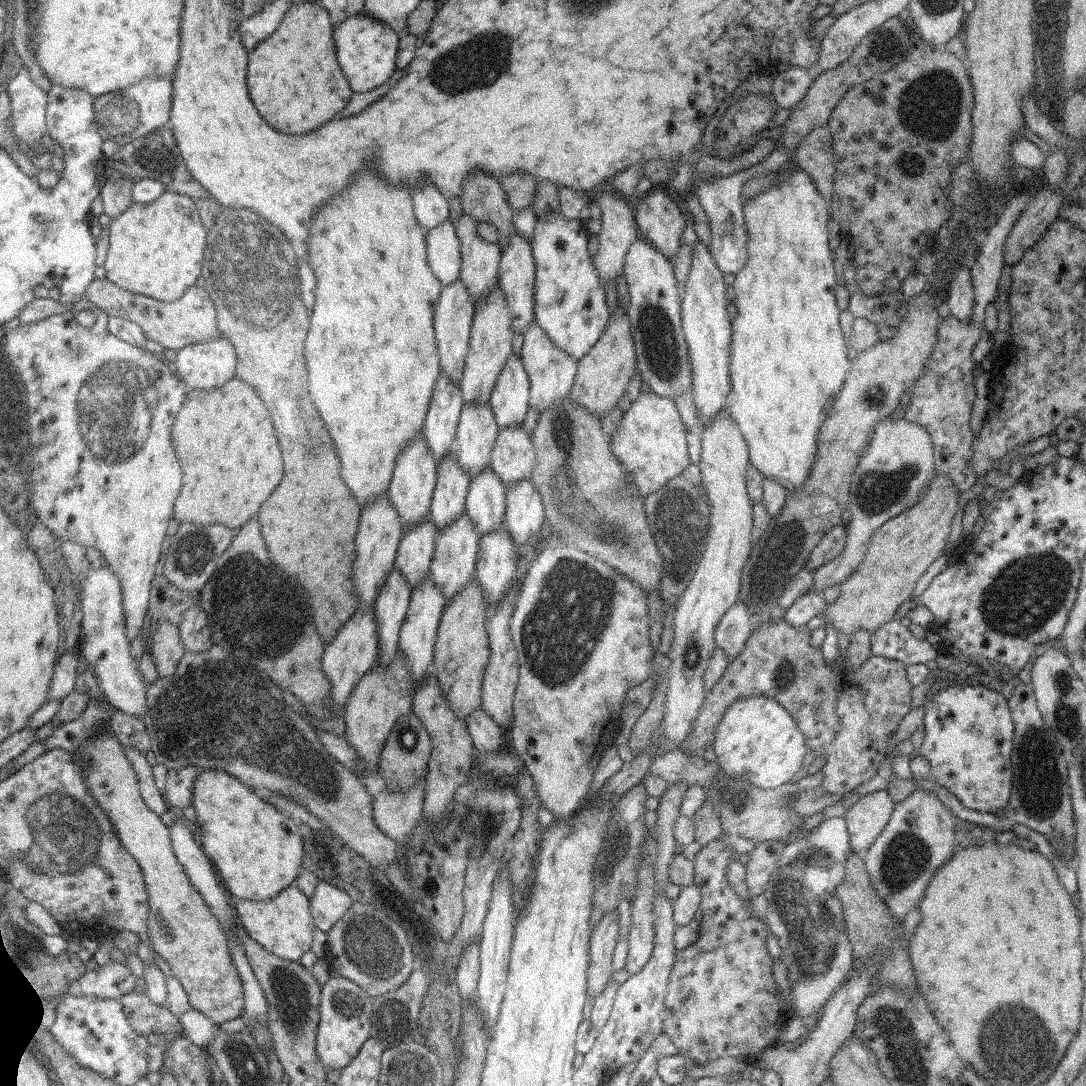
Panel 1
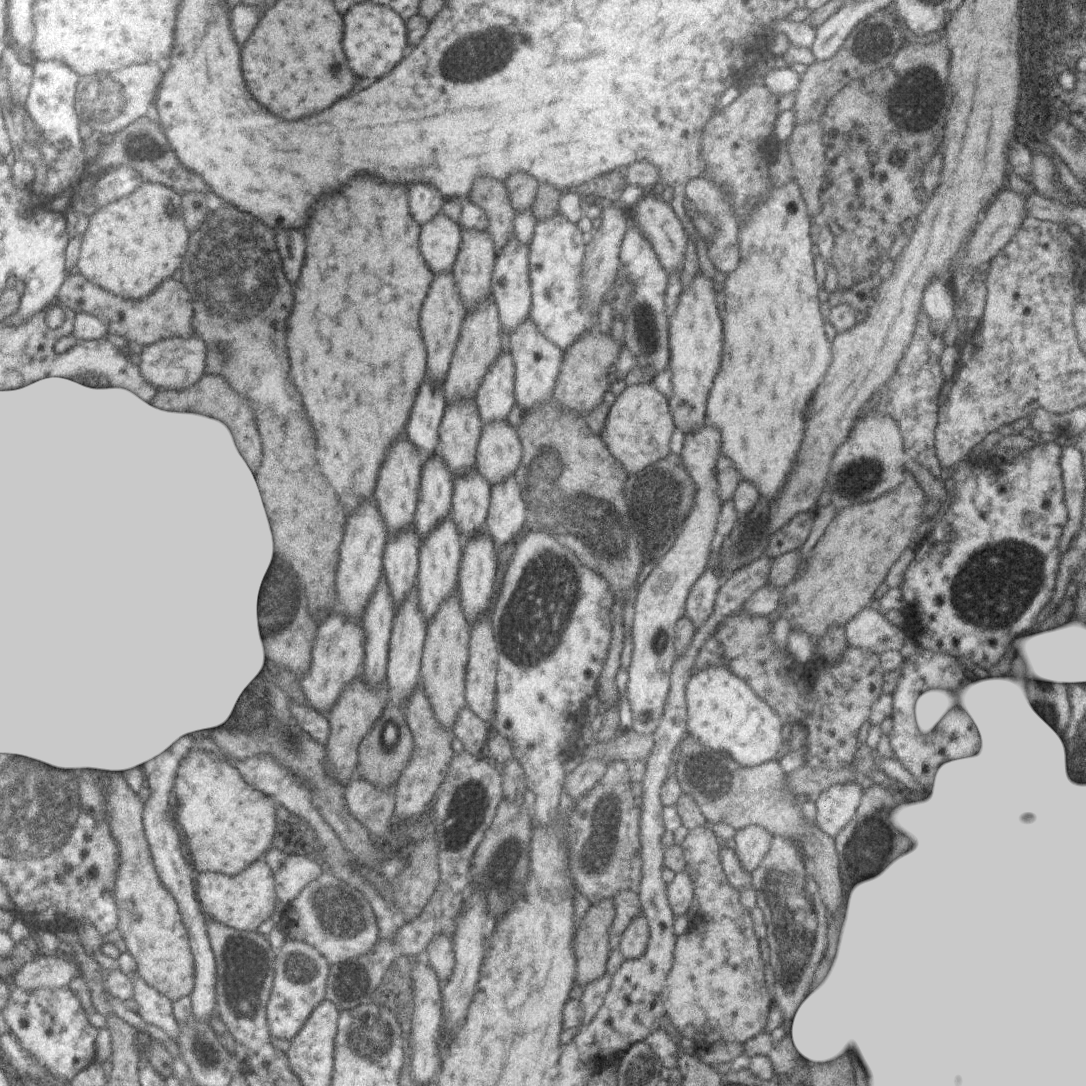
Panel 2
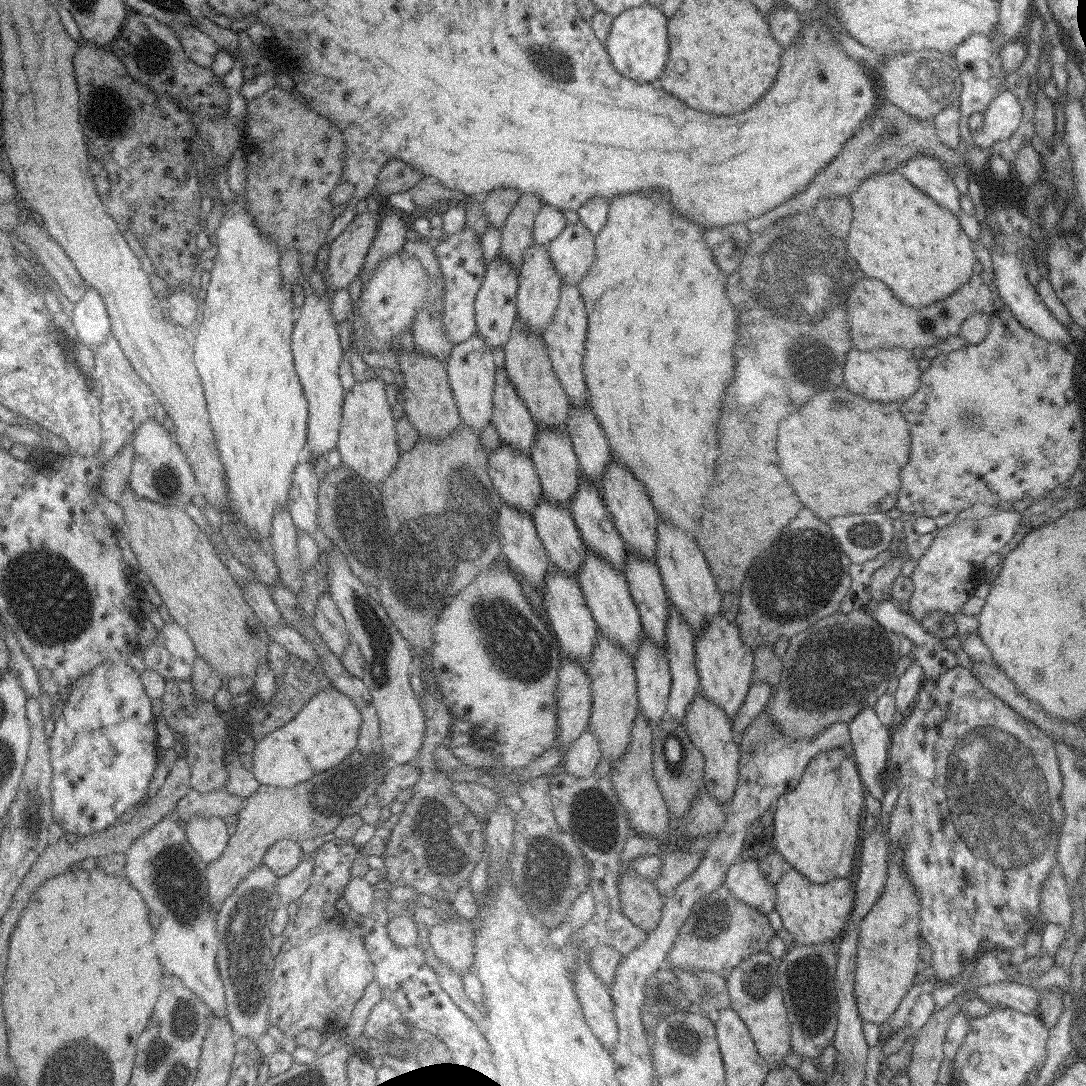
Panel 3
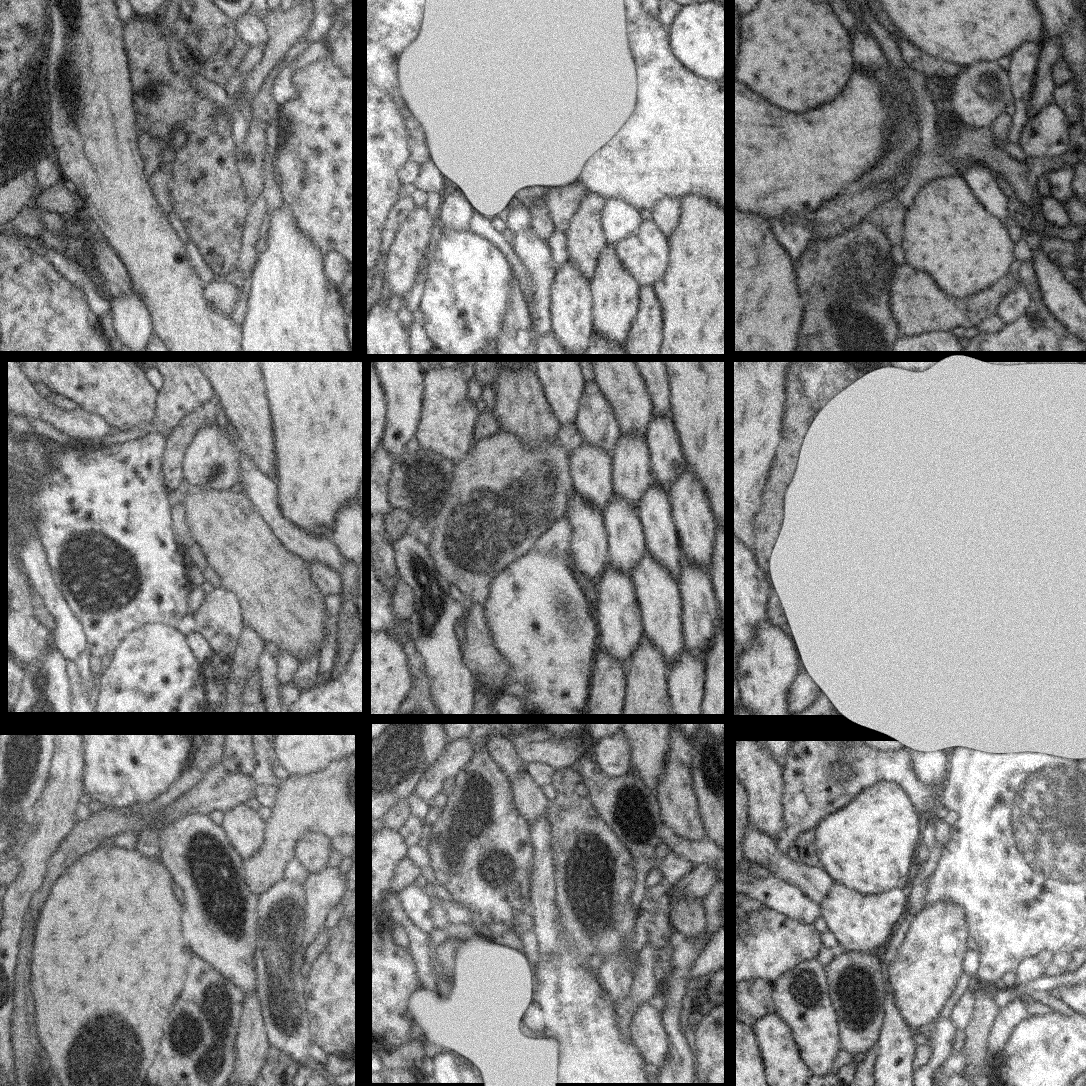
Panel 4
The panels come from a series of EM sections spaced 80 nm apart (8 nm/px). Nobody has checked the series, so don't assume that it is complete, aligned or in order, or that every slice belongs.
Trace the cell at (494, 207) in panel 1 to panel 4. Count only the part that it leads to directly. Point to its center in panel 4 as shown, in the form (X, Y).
(584, 239)

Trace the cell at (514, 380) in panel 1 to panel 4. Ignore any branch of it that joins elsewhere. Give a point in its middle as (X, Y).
(595, 420)

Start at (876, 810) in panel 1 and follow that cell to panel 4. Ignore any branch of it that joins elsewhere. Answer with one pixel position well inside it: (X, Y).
(242, 826)

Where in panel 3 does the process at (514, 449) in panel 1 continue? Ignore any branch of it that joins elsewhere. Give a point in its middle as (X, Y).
(513, 476)

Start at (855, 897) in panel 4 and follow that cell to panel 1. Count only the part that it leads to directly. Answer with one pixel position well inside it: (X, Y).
(284, 928)

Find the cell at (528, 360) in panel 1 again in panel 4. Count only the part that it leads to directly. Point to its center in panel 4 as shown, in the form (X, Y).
(557, 370)

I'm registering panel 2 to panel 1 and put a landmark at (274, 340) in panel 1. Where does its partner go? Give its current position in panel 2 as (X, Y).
(250, 327)

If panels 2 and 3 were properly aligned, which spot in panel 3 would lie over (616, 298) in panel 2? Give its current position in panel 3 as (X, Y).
(398, 299)

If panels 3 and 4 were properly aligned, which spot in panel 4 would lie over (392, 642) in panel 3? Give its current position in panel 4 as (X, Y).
(445, 594)

